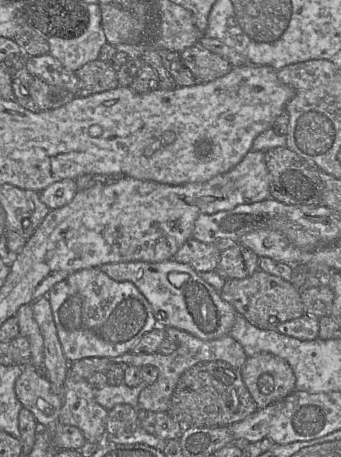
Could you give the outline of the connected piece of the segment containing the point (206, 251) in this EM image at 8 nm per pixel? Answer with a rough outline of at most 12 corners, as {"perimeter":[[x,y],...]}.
{"perimeter":[[188,239],[172,259],[197,273],[216,269],[221,251],[214,243]]}

